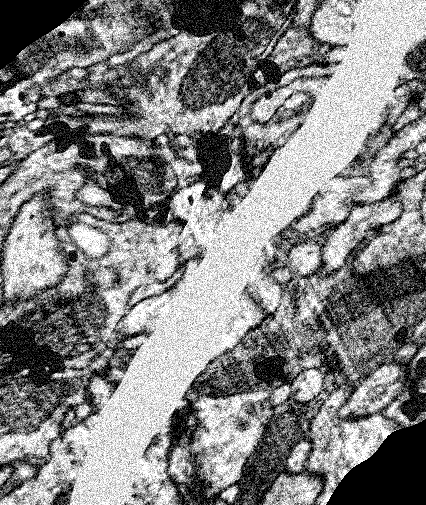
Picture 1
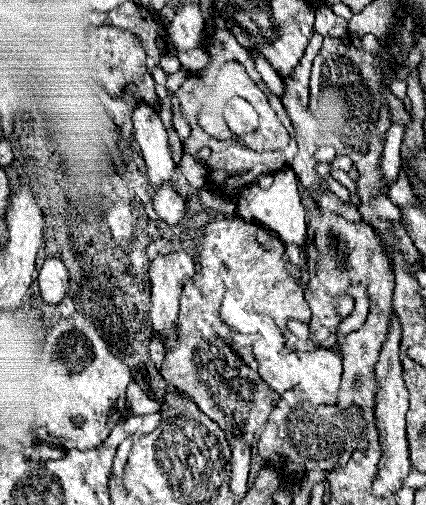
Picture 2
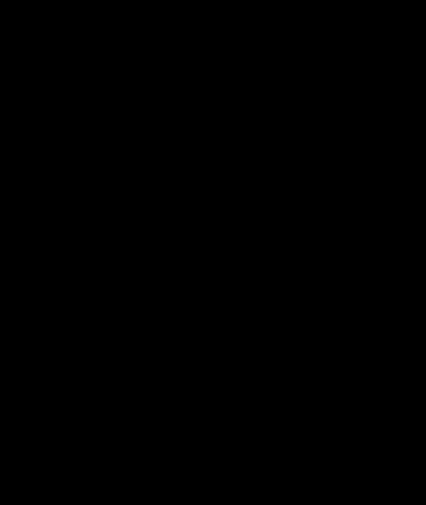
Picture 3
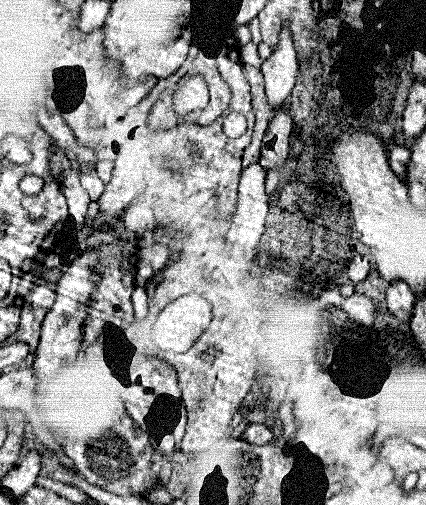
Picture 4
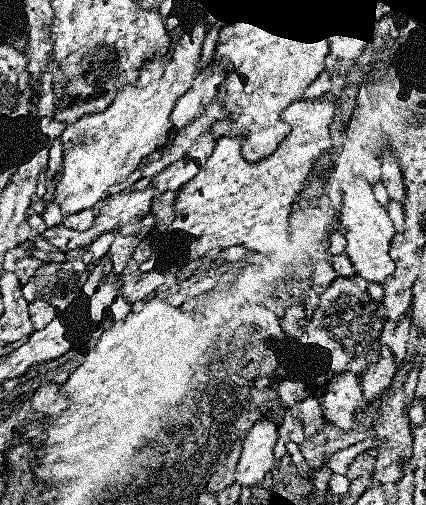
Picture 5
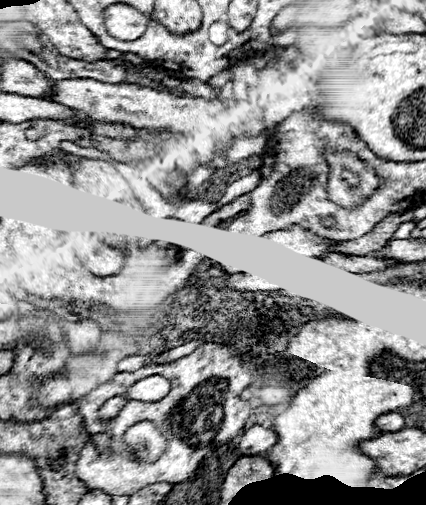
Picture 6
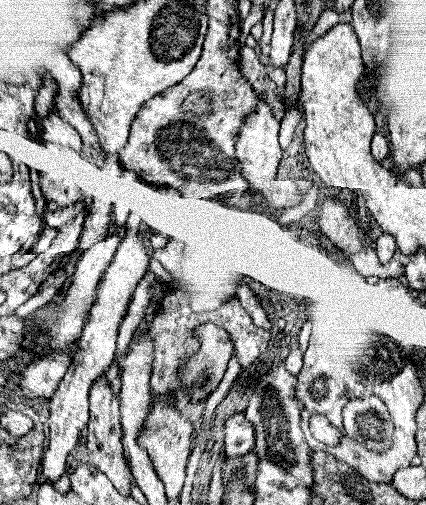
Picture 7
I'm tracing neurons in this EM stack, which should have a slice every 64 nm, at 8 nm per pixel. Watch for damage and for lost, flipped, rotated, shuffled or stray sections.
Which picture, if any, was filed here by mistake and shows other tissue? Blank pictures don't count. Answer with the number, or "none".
5

